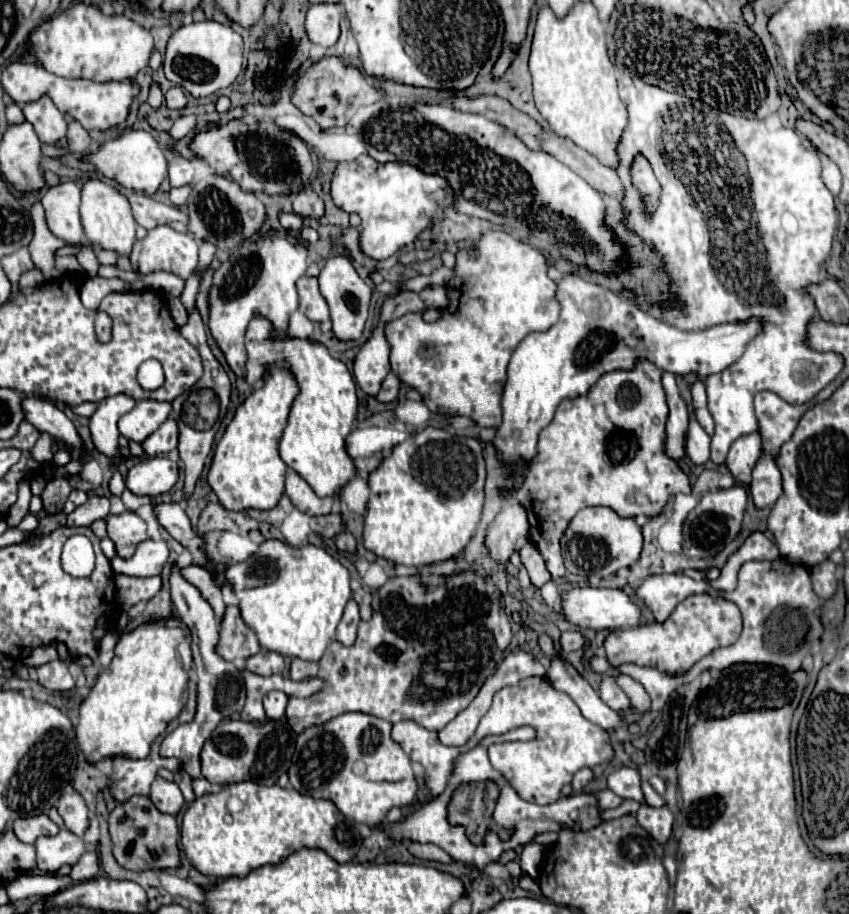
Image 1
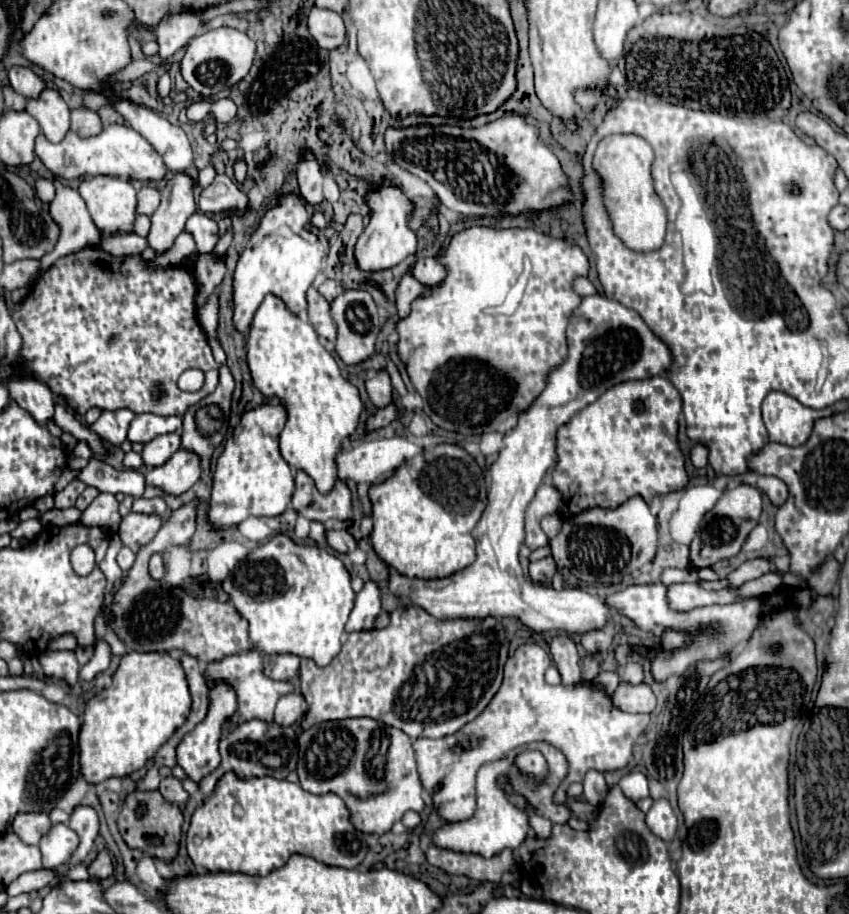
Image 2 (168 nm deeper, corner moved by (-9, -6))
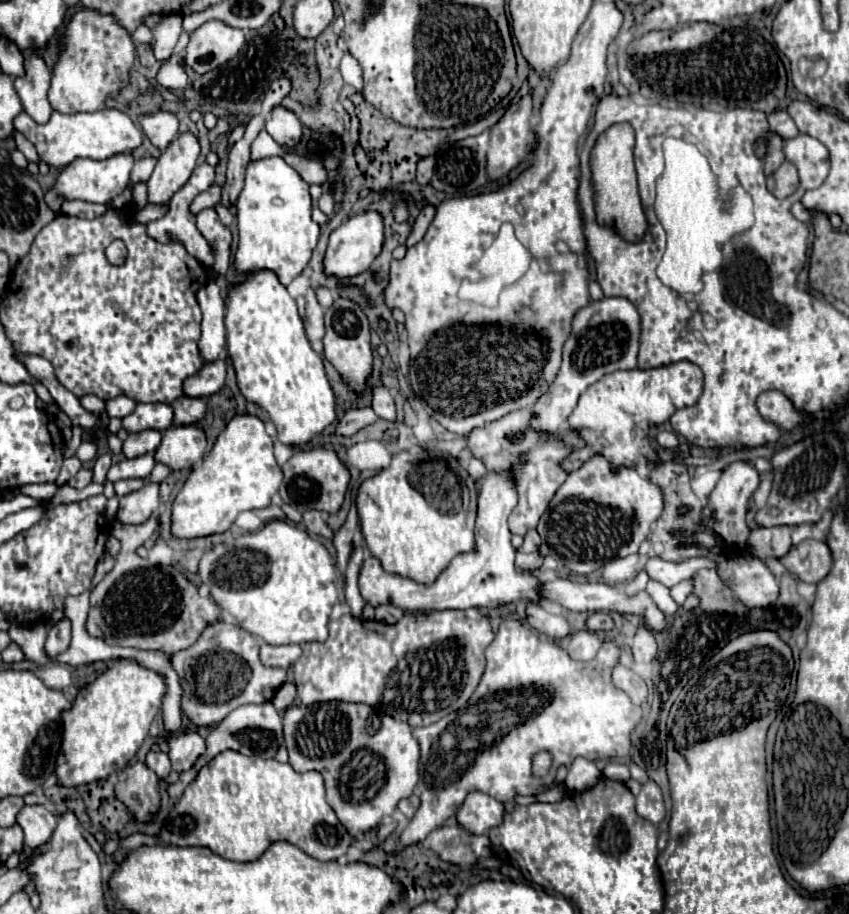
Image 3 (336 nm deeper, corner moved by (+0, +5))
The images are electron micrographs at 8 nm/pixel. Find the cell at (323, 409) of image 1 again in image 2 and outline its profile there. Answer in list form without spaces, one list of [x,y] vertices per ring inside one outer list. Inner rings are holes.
[[[267,295],[265,301],[259,305],[255,317],[253,317],[249,337],[247,337],[247,363],[251,365],[251,377],[253,377],[253,383],[257,385],[257,389],[265,397],[275,395],[289,411],[287,425],[279,437],[283,459],[291,467],[305,471],[315,481],[315,487],[323,495],[327,495],[339,479],[335,457],[341,451],[343,439],[349,437],[349,433],[355,433],[355,429],[359,425],[359,415],[363,411],[359,389],[349,379],[345,379],[341,375],[337,361],[319,343],[315,329],[309,323],[303,323],[299,317],[291,315],[287,311],[285,303],[275,295]]]

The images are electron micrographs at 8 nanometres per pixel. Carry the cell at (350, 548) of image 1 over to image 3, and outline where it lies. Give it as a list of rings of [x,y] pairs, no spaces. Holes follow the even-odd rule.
[[[308,510],[308,512],[304,512],[304,514],[302,514],[302,522],[304,522],[308,534],[318,534],[318,536],[324,536],[324,538],[332,538],[332,534],[334,534],[334,532],[326,526],[324,516],[322,516],[322,512],[318,512],[318,510]]]

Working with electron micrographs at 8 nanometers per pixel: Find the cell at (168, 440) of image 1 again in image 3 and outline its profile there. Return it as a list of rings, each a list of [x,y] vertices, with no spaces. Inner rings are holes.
[[[144,430],[144,432],[136,432],[136,434],[130,434],[126,440],[124,440],[124,446],[122,446],[122,452],[126,458],[138,458],[142,454],[148,454],[148,452],[154,452],[158,448],[162,440],[162,434],[156,432],[156,430]]]

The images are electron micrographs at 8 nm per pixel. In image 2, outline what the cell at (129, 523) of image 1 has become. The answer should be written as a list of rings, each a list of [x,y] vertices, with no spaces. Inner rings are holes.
[[[129,513],[123,517],[119,525],[119,537],[123,545],[127,545],[133,553],[137,553],[145,543],[151,543],[157,531],[161,529],[161,517],[157,515],[141,515],[141,513]]]

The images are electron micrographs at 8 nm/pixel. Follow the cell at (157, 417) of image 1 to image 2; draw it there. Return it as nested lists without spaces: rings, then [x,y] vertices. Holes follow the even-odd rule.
[[[141,413],[131,421],[129,441],[131,443],[149,443],[157,435],[173,433],[181,425],[181,417],[161,417],[153,413]]]

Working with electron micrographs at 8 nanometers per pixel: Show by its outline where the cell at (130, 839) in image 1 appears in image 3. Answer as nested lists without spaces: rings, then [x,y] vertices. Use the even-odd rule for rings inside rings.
[[[136,762],[118,774],[116,796],[128,806],[134,818],[148,820],[160,802],[158,776],[144,762]]]

